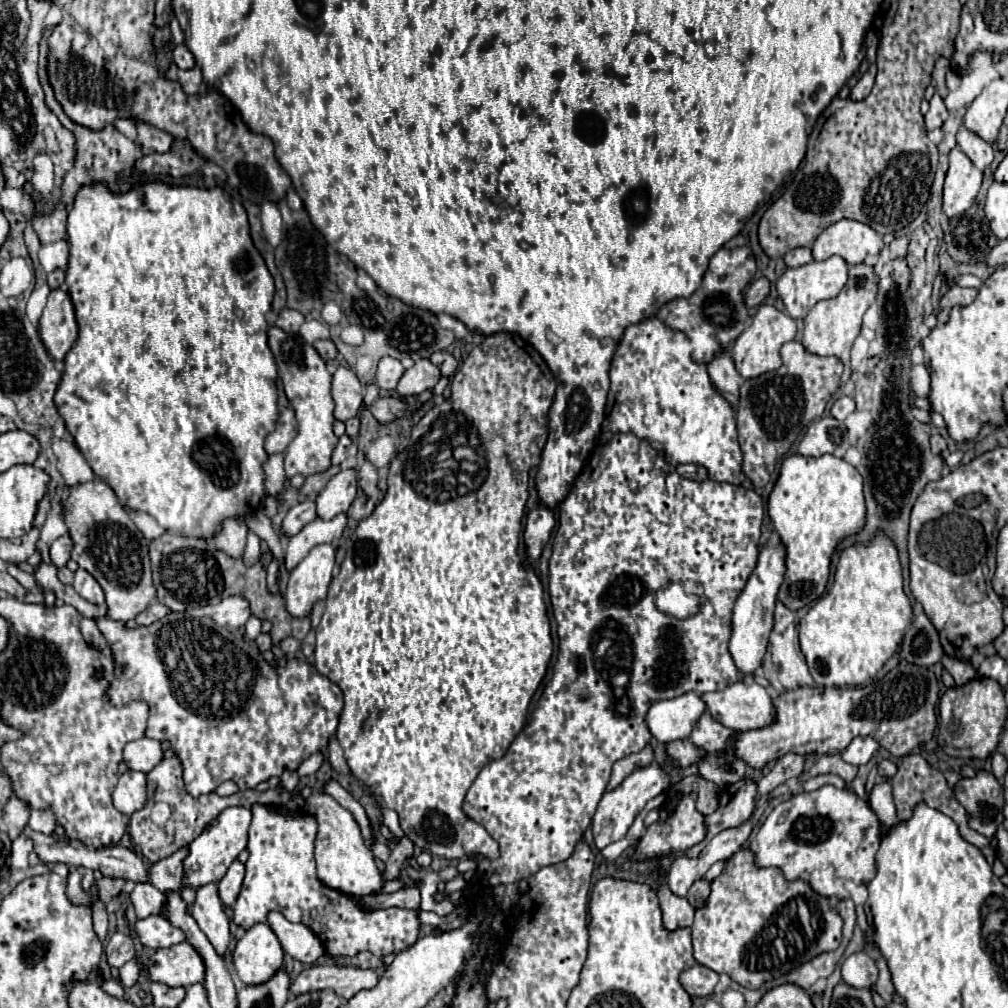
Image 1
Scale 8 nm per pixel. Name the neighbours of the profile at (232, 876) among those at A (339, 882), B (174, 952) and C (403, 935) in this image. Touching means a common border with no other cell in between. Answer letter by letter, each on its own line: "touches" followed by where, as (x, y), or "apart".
A: apart
B: apart
C: touches (241, 884)

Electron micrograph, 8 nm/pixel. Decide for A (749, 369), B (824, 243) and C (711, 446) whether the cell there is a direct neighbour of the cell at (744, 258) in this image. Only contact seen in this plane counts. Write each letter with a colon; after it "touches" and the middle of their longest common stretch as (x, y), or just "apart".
A: touches (740, 333)
B: apart
C: touches (685, 335)

